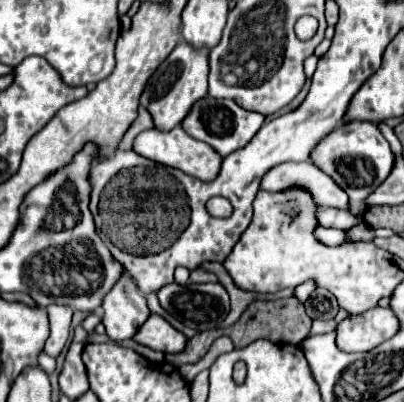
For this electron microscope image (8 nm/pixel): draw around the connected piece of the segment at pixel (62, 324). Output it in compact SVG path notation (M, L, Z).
M48 305L48 321L50 321L50 335L44 345L44 351L52 357L58 357L62 351L64 343L70 337L70 319L72 319L72 309L62 307L62 305Z

